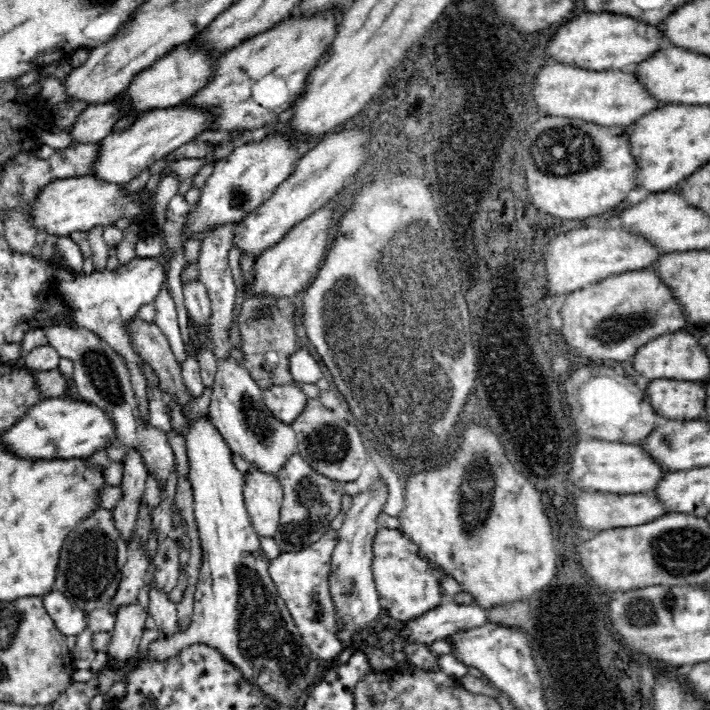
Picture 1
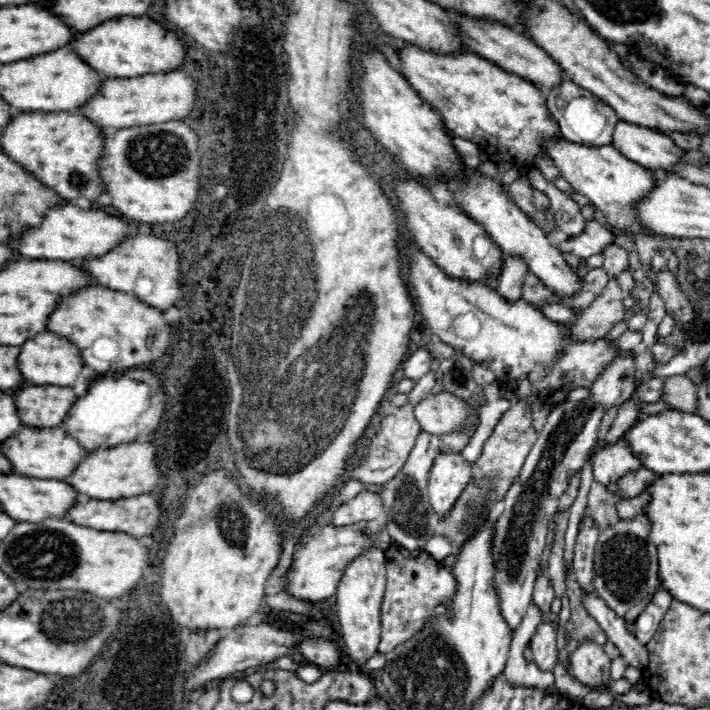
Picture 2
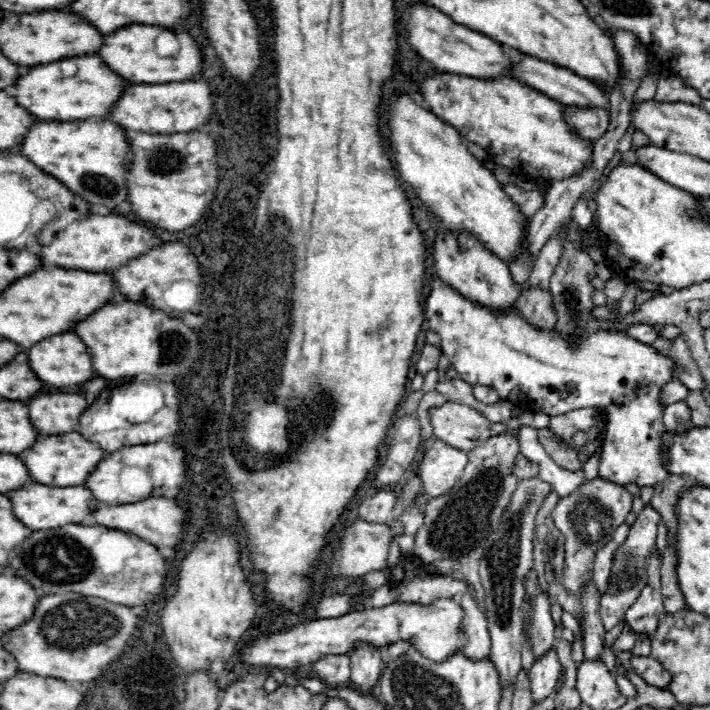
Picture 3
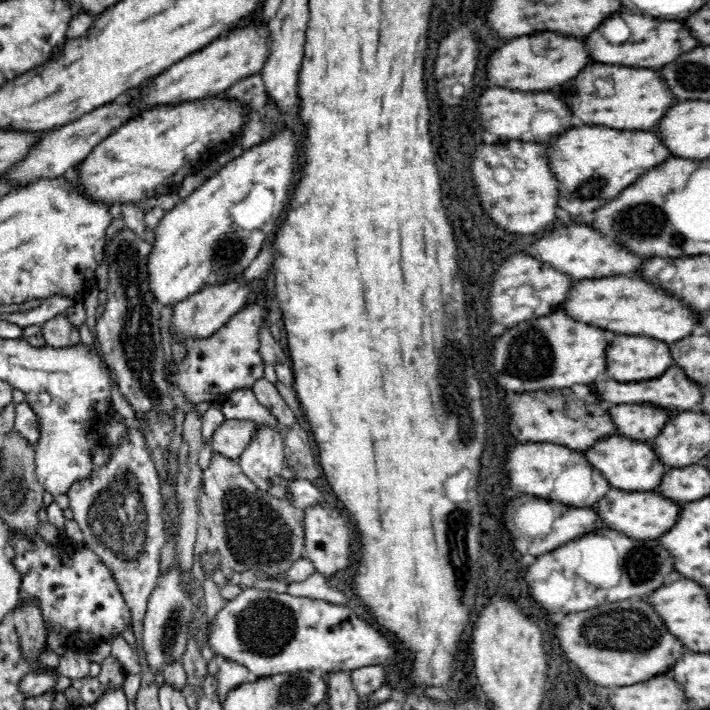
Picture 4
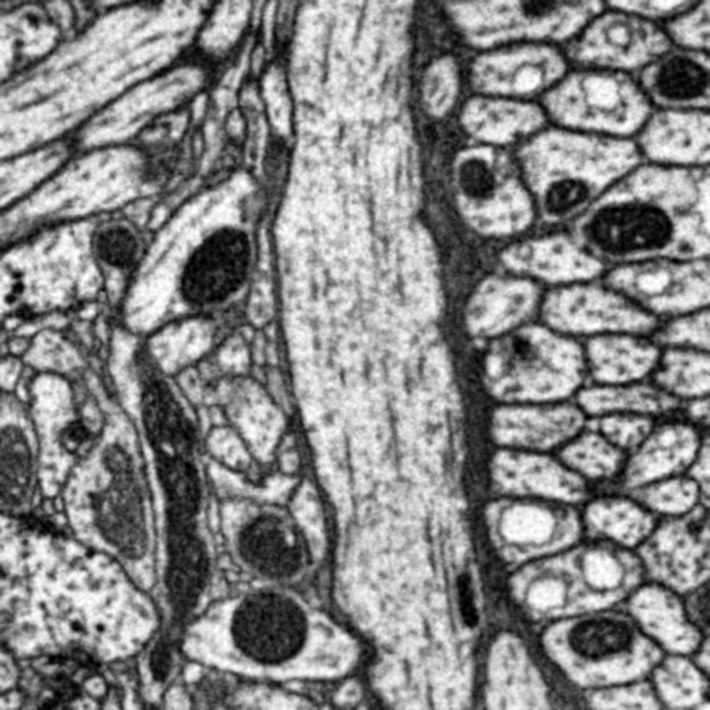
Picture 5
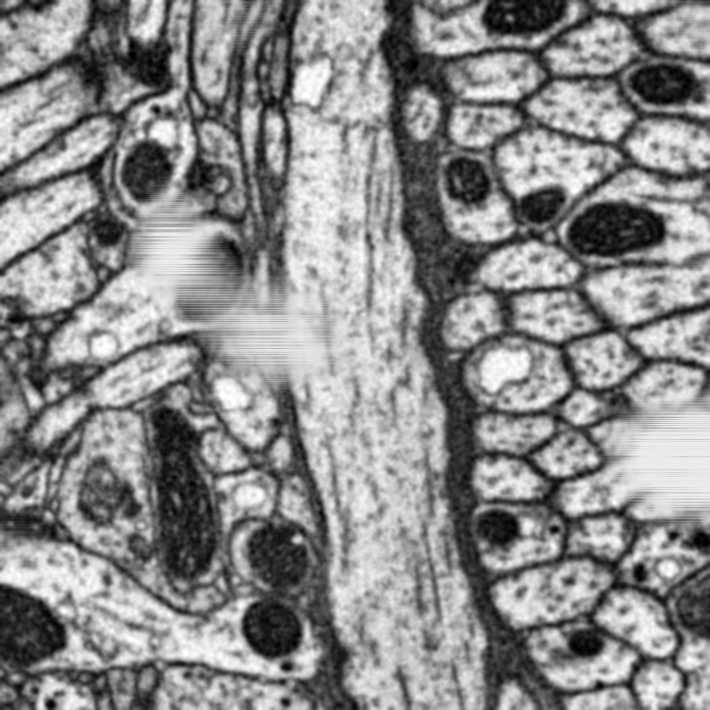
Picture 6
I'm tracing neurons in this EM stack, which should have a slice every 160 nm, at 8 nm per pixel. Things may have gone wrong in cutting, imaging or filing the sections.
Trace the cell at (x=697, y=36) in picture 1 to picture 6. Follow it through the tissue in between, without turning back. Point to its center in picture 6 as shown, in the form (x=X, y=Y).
(x=604, y=45)

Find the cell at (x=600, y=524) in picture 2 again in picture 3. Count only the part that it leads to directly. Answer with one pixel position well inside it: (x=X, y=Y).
(x=603, y=560)

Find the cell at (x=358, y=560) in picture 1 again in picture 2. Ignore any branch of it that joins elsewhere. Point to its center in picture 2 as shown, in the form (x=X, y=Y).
(x=360, y=593)

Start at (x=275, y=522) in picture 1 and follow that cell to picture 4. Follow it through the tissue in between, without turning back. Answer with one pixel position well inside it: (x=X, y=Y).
(x=263, y=460)

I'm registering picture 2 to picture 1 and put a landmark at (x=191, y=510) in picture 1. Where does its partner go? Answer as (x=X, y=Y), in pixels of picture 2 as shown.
(x=518, y=510)

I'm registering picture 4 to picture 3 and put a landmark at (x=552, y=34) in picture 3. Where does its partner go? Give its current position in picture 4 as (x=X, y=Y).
(x=157, y=34)

